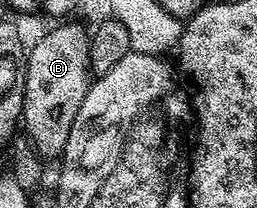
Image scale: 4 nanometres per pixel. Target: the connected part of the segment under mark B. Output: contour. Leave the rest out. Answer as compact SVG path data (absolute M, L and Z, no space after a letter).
M60 21L36 44L26 51L24 65L24 114L22 131L35 147L41 160L59 160L66 149L72 122L78 117L78 109L90 86L88 66L89 28L80 23Z

